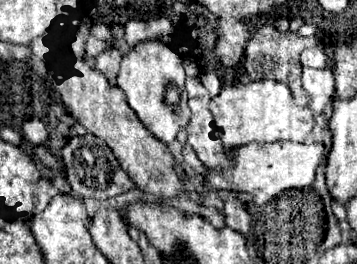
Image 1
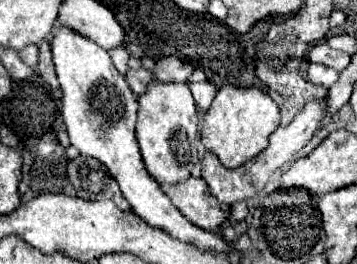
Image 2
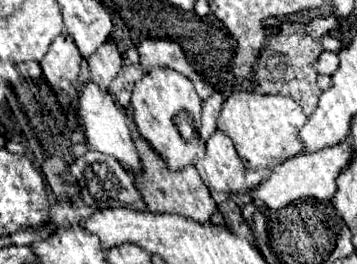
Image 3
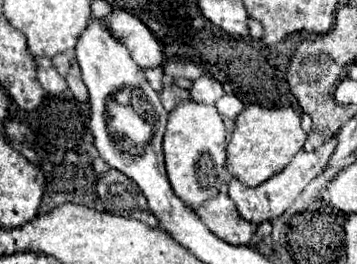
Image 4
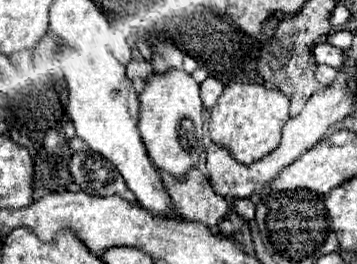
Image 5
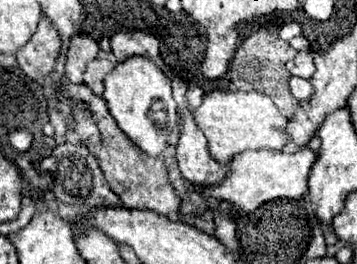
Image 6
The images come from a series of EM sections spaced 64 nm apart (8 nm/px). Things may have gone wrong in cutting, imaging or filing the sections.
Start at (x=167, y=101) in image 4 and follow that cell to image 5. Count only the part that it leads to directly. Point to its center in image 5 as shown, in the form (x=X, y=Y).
(x=139, y=71)

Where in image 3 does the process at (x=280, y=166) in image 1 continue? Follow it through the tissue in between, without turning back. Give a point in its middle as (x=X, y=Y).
(x=305, y=176)

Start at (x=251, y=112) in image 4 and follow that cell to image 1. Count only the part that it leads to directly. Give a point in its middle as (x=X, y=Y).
(x=261, y=111)

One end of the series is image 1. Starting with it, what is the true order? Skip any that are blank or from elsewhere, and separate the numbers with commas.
1, 6, 3, 5, 2, 4

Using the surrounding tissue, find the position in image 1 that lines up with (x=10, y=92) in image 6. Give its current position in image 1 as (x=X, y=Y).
(x=24, y=84)

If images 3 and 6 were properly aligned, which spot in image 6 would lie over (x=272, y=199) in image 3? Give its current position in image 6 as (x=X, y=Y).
(x=244, y=199)

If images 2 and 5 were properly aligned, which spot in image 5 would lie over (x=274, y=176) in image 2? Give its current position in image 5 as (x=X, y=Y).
(x=280, y=174)

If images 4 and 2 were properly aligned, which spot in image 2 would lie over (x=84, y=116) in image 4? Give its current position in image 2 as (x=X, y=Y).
(x=56, y=106)

